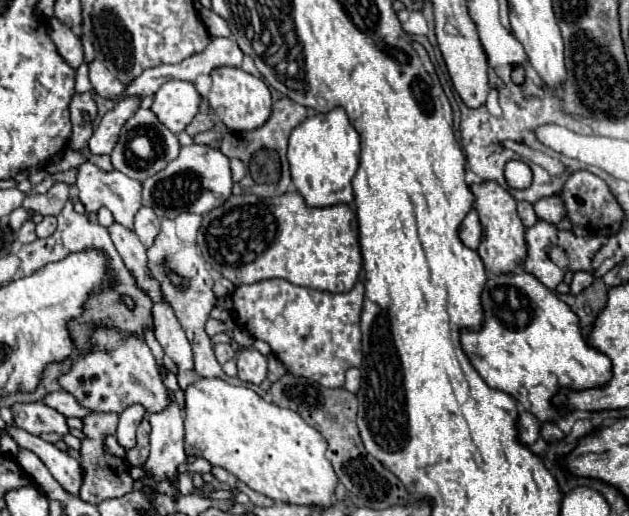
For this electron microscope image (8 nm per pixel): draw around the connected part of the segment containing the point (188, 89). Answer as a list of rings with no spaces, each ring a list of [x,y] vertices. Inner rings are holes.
[[[170,80],[154,96],[152,108],[156,118],[174,134],[182,132],[196,116],[202,96],[190,82]]]

